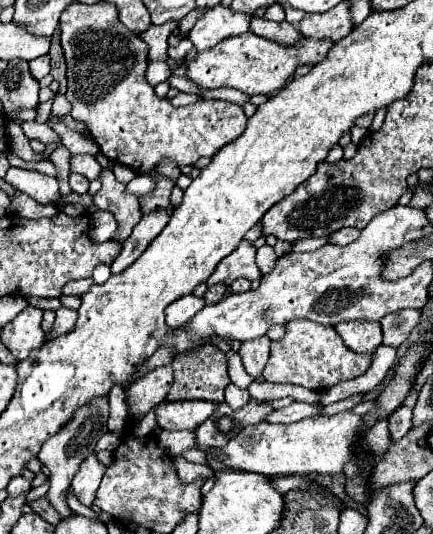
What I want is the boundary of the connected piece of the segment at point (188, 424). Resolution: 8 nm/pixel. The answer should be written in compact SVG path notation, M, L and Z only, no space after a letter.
M185 400L185 402L161 402L155 406L157 424L163 430L195 430L201 422L205 422L217 402L205 400Z

